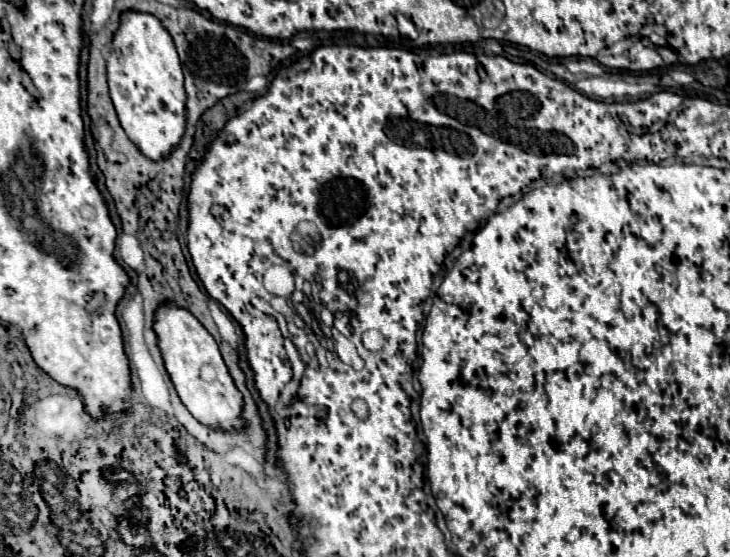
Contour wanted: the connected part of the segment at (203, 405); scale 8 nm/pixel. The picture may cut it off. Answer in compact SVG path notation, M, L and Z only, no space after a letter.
M163 301L155 309L153 331L157 335L157 345L161 349L165 369L189 413L211 427L239 427L243 397L233 385L233 379L221 359L219 347L207 329L187 309Z

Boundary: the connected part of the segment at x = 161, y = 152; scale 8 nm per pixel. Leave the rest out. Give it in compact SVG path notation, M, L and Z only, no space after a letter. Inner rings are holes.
M127 9L119 15L119 27L107 57L109 95L127 137L149 159L161 159L179 143L185 129L185 89L177 49L169 31L151 13Z

